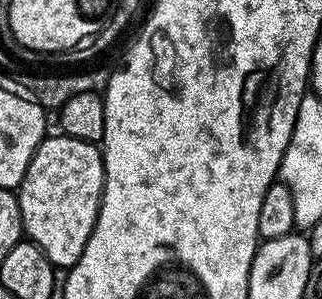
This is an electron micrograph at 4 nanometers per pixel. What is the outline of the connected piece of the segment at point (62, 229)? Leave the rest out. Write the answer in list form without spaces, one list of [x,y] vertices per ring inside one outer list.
[[[62,134],[48,135],[37,146],[25,170],[25,178],[19,183],[17,195],[26,239],[36,244],[56,269],[69,270],[79,261],[85,250],[85,242],[89,242],[93,234],[103,201],[103,154],[100,145]]]

